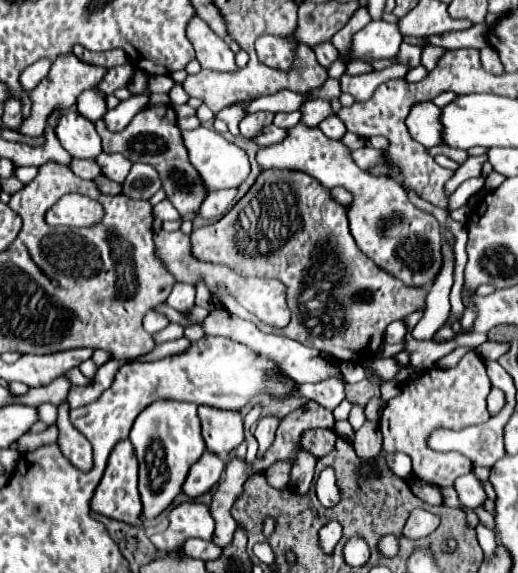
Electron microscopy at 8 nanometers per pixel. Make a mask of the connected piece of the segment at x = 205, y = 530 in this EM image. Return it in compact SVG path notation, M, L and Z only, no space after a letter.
M184 502L170 510L170 524L162 534L154 534L150 540L158 552L180 552L190 538L210 540L214 532L214 520L208 514L208 506Z

